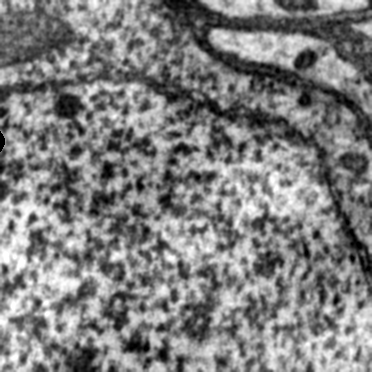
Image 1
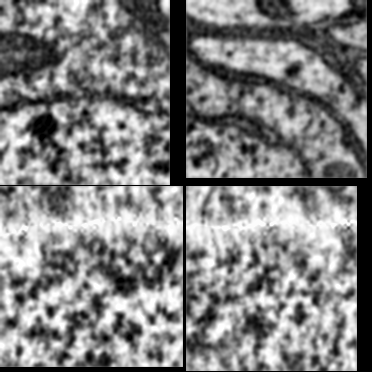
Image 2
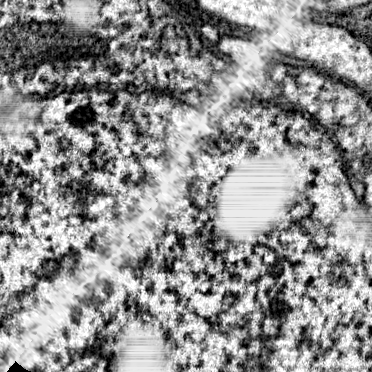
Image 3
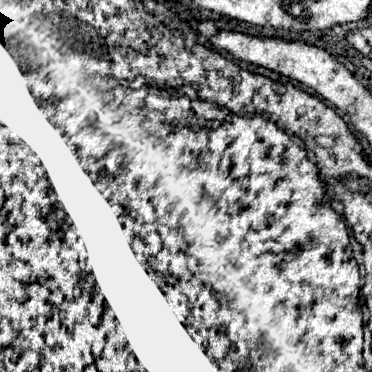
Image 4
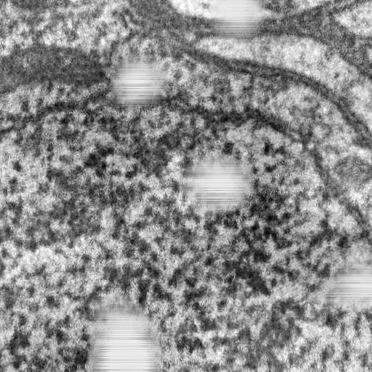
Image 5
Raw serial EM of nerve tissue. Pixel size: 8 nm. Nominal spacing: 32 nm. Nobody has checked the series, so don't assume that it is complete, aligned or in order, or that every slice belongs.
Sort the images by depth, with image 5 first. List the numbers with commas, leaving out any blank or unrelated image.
5, 4, 3, 2, 1

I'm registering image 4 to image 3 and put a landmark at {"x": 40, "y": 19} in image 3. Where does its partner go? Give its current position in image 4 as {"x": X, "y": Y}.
{"x": 47, "y": 6}

